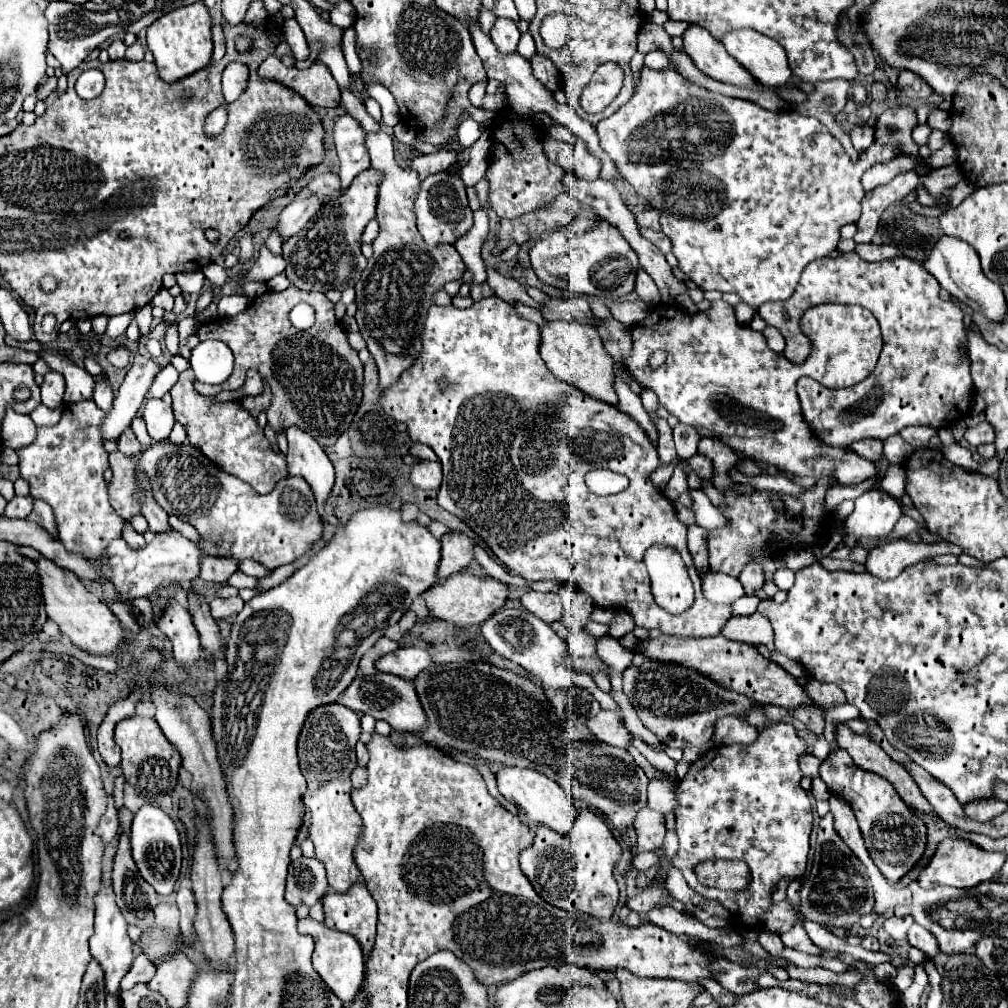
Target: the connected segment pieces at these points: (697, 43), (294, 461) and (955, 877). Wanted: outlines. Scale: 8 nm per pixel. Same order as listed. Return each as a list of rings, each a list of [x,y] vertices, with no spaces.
[[[689,25],[689,29],[683,33],[683,51],[701,73],[715,81],[761,89],[755,79],[747,71],[743,71],[743,67],[739,67],[739,63],[731,59],[731,55],[727,55],[723,43],[713,39],[711,33],[707,33],[699,25]]]
[[[297,427],[287,429],[287,441],[289,441],[287,471],[291,475],[301,475],[309,483],[317,507],[325,505],[335,481],[335,471],[331,461],[327,459],[319,443]]]
[[[947,837],[947,839],[943,839],[937,845],[935,855],[921,869],[921,873],[917,877],[917,883],[923,889],[931,889],[931,887],[937,887],[937,885],[973,887],[973,885],[979,885],[981,881],[991,879],[1003,867],[1005,859],[1007,859],[1005,853],[989,853],[989,851],[983,851],[983,849],[967,843],[967,841],[961,841],[961,839],[955,839],[955,837]]]

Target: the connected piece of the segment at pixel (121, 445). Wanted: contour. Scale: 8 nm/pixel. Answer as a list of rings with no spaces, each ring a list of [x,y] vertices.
[[[127,429],[121,437],[119,437],[119,441],[117,441],[117,449],[121,451],[121,453],[125,453],[125,455],[137,455],[139,451],[141,451],[141,443],[135,439],[135,435],[133,435],[133,431],[131,429]]]

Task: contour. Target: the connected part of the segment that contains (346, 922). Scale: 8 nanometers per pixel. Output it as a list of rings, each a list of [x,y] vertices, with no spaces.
[[[353,883],[347,893],[333,893],[323,897],[325,925],[329,929],[351,933],[359,939],[365,957],[375,943],[377,903],[367,891],[365,883]]]

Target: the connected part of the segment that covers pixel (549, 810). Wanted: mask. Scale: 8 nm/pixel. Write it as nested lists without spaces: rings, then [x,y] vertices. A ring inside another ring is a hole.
[[[501,767],[499,771],[495,771],[497,777],[497,787],[499,793],[511,801],[519,813],[523,813],[527,819],[535,821],[535,823],[543,823],[549,829],[561,833],[561,835],[569,835],[573,819],[575,819],[575,805],[571,803],[569,795],[549,777],[545,777],[543,773],[531,771],[531,769],[519,769],[519,767]]]

